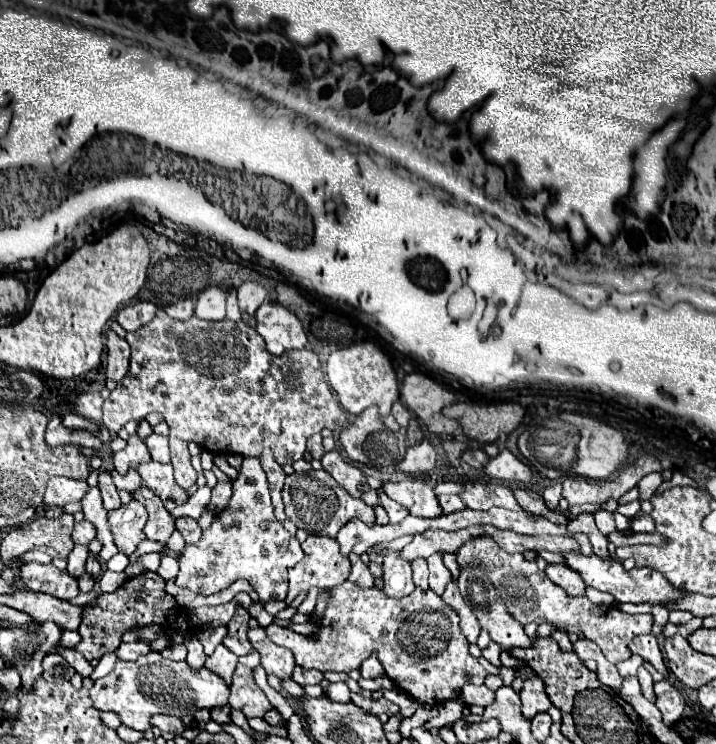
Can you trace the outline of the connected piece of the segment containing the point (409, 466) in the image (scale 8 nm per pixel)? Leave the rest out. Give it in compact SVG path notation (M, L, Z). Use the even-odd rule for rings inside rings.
M423 439L419 445L413 445L407 449L407 455L401 461L399 469L405 473L423 473L435 467L435 459L437 459L435 449L427 439Z

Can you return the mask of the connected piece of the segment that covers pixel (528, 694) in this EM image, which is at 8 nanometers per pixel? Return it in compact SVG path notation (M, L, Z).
M537 677L537 681L527 681L519 695L521 695L525 719L533 719L537 713L549 711L549 707L551 707L551 701L549 701L543 681L539 677Z

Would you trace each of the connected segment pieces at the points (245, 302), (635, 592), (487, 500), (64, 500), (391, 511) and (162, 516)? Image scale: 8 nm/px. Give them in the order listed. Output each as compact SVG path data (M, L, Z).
M243 283L239 289L239 309L255 315L255 309L259 309L261 303L265 303L267 293L259 283Z
M563 555L563 557L565 557L565 563L571 569L579 571L579 575L583 577L583 581L587 585L593 585L599 591L611 593L621 603L631 601L631 603L651 603L651 605L661 603L661 605L671 605L671 603L677 603L679 599L683 599L687 595L685 591L673 587L661 573L651 571L647 567L643 567L643 569L633 567L631 571L625 571L623 565L621 565L621 561L617 561L617 559L603 561L597 555L591 555L591 557L585 557L585 555Z
M463 483L463 491L459 493L459 497L469 509L487 511L491 507L505 507L511 511L521 511L531 519L545 519L541 515L533 515L533 513L525 511L517 503L513 489L507 485L501 485L501 483Z
M53 477L45 489L45 499L43 499L43 509L45 507L65 507L67 503L81 501L83 495L89 491L85 481L69 479L69 477Z
M379 493L379 501L381 501L381 505L385 507L385 511L389 515L389 523L401 523L409 515L407 509L403 509L399 503L389 499L385 493Z
M141 487L133 493L133 497L137 501L141 501L147 507L149 519L145 525L145 535L147 539L157 541L159 545L165 545L167 539L171 537L171 533L175 531L175 517L163 507L163 501L151 493L149 487Z

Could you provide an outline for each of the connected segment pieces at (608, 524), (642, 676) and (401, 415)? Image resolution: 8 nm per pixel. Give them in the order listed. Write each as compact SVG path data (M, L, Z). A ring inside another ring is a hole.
M597 511L597 513L595 513L595 523L597 523L597 529L599 529L603 535L609 535L609 533L617 531L615 521L613 521L613 515L607 513L607 511Z
M641 667L641 669L639 669L639 673L637 673L637 679L639 679L639 683L641 683L643 697L645 697L647 701L655 703L655 693L653 693L653 679L651 679L651 675L649 675L649 671L647 671L645 667Z
M395 401L395 403L393 403L391 415L395 417L395 421L397 421L401 427L407 427L407 423L409 423L409 419L411 419L411 411L409 411L401 401Z

